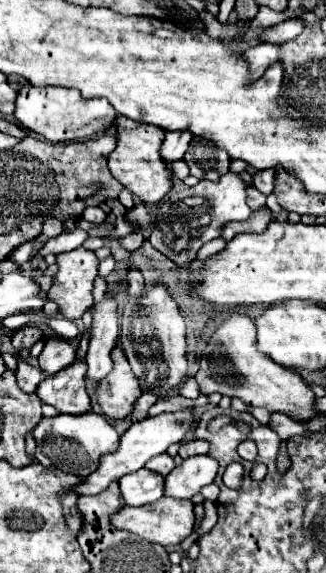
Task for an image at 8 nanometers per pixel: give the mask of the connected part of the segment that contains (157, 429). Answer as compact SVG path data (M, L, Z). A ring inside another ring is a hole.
M181 409L177 413L163 413L163 415L157 415L157 417L147 417L143 421L137 421L133 423L121 437L121 445L119 445L119 451L115 451L115 455L105 455L103 457L103 463L99 465L99 469L95 473L91 473L83 485L75 487L75 491L79 495L95 495L103 489L109 487L111 481L127 475L127 473L133 473L137 469L141 469L151 457L155 455L161 455L167 451L169 445L173 443L179 443L185 439L185 435L189 433L189 429L193 427L193 411L191 409Z

